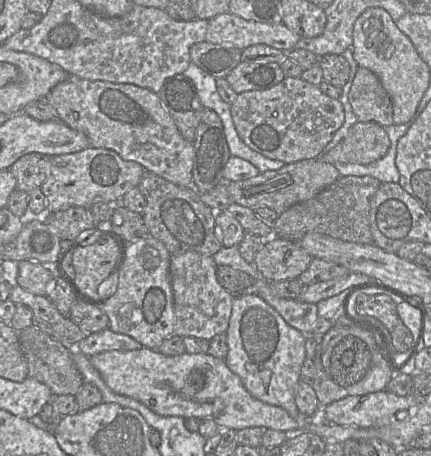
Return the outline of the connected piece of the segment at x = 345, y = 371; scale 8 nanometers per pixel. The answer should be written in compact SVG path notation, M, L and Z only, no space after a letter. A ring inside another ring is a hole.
M347 336L333 348L330 375L340 387L360 382L371 366L371 353L366 344L355 336Z

